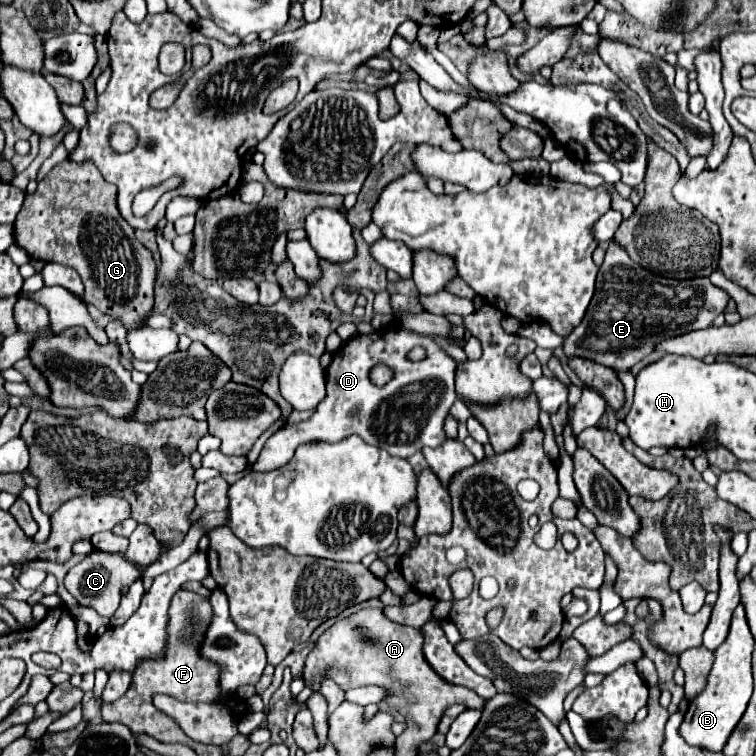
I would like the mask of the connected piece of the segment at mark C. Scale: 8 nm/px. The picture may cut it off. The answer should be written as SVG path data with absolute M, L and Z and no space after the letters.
M93 550L89 552L77 566L73 566L65 576L65 588L73 594L73 598L85 606L93 606L101 616L111 618L119 606L121 600L121 588L129 586L135 578L139 578L141 572L137 564L129 562L123 554L117 552L103 552Z

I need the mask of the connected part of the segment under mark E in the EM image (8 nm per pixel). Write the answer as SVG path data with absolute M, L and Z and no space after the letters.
M611 242L597 274L593 300L581 324L565 338L563 350L569 358L587 358L617 372L631 370L645 356L653 354L663 340L711 326L713 318L725 310L729 298L707 276L675 280L653 274L635 264L623 248Z

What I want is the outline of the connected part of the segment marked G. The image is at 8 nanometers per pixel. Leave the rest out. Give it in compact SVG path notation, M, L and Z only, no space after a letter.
M65 160L57 164L37 184L37 190L25 196L23 208L15 220L15 242L37 260L61 262L65 266L75 268L85 284L85 302L97 306L101 312L119 320L127 328L127 332L147 326L147 318L153 312L153 282L155 282L153 254L135 238L133 228L119 214L117 188L113 184L107 184L91 162L77 164Z

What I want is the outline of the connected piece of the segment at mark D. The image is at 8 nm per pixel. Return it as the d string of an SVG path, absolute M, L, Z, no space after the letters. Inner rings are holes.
M393 320L389 326L385 326L381 330L373 330L371 334L353 336L351 340L347 340L333 354L329 366L325 368L327 398L323 400L323 404L319 404L319 408L315 410L315 414L309 420L277 430L265 442L257 462L253 464L253 470L269 472L269 470L281 468L283 464L287 464L291 460L295 448L301 446L301 444L307 444L307 442L339 442L339 440L343 440L343 438L347 438L351 434L361 436L367 444L383 448L391 456L397 456L397 458L409 458L415 452L423 450L423 446L429 446L429 448L441 446L443 440L445 440L445 430L443 430L445 418L449 414L449 408L457 400L457 396L455 396L455 372L457 372L457 366L459 366L459 362L455 358L451 358L441 346L437 346L429 338L423 338L419 332L415 332L411 328L405 328L399 320ZM415 346L423 346L427 350L427 360L409 362L405 358L405 354ZM377 364L385 364L387 368L393 370L393 378L385 386L375 386L371 382L371 378L369 378L371 368L377 366Z

